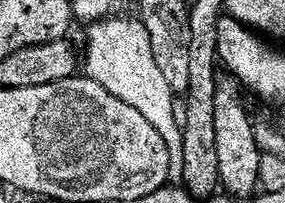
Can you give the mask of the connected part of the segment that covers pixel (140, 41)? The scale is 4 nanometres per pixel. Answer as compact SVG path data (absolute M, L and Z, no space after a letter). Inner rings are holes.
M139 18L97 19L88 31L88 71L87 78L92 79L106 93L114 93L118 101L126 101L166 141L166 149L170 153L170 176L173 180L182 180L182 123L178 118L178 103L172 93L172 87L166 85L158 64L154 61L154 49L150 49L150 33L146 33L144 24Z

